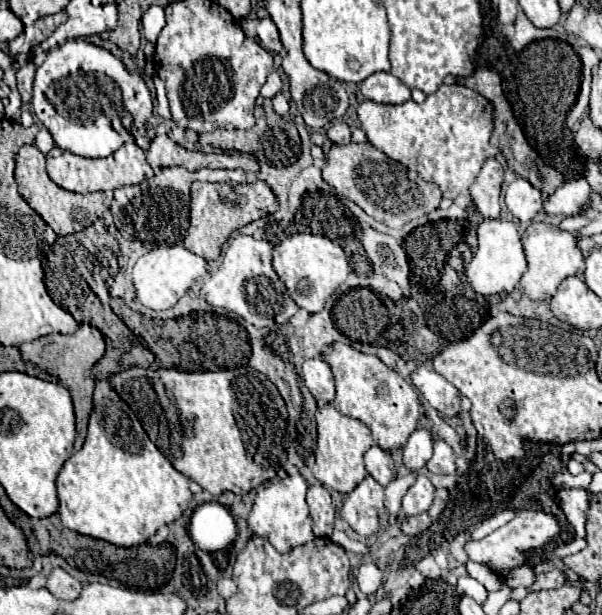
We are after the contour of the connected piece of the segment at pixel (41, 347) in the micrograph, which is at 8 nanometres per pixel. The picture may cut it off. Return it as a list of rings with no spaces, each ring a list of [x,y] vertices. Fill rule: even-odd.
[[[80,325],[80,329],[72,335],[60,335],[52,333],[46,337],[40,337],[30,343],[20,345],[22,359],[38,365],[42,371],[58,377],[58,381],[70,391],[72,401],[74,401],[74,411],[76,411],[76,443],[74,449],[78,451],[86,439],[86,427],[88,427],[88,417],[92,411],[92,391],[94,391],[94,379],[90,377],[90,371],[94,363],[104,355],[104,335],[90,325]]]

